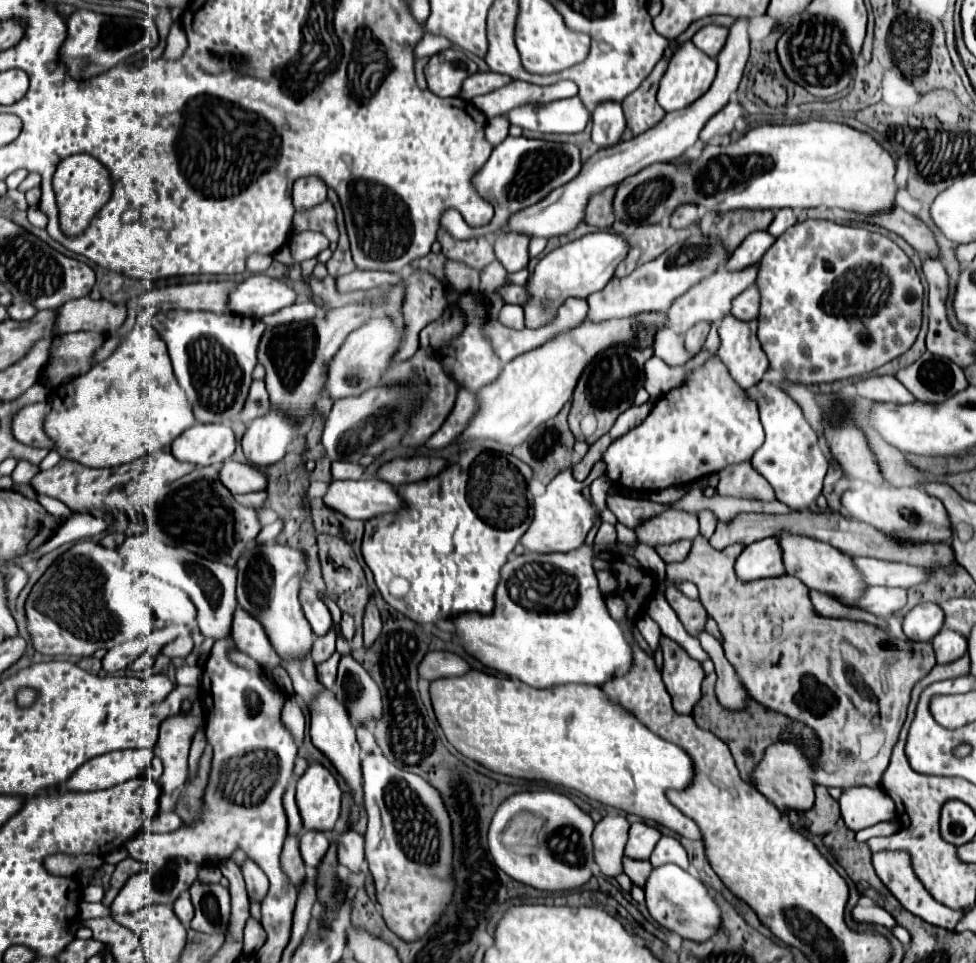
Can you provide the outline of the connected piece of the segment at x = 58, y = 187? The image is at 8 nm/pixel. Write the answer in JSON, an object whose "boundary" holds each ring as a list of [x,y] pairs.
{"boundary":[[[76,154],[68,156],[58,164],[56,178],[54,178],[54,190],[56,190],[56,200],[60,208],[60,226],[64,234],[68,236],[78,236],[86,230],[94,214],[108,202],[112,194],[112,180],[108,170],[92,156],[88,154]]]}

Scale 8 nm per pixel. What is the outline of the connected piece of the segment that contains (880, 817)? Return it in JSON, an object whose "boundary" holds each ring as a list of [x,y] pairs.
{"boundary":[[[866,786],[848,788],[844,790],[838,802],[846,826],[854,832],[894,818],[892,798],[878,788],[866,788]]]}

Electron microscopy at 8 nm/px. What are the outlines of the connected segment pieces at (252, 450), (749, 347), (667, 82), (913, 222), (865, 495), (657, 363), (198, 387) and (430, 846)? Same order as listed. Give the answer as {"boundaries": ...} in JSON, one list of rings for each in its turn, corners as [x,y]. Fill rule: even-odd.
{"boundaries":[[[[270,412],[266,418],[258,418],[250,424],[242,438],[242,450],[252,466],[264,468],[282,460],[288,452],[288,444],[296,434],[296,426],[278,412]]],[[[728,314],[718,328],[722,340],[718,356],[742,388],[752,388],[754,384],[758,384],[770,366],[756,338],[756,330],[756,320],[744,322],[734,318],[732,314]]],[[[684,42],[678,46],[678,50],[674,50],[668,68],[660,80],[660,88],[658,88],[658,104],[666,110],[666,112],[674,112],[674,110],[682,110],[688,104],[692,104],[694,100],[698,100],[714,82],[716,76],[716,60],[710,58],[708,54],[702,54],[700,48],[694,46],[694,42]]],[[[894,208],[892,212],[886,212],[886,216],[878,214],[868,218],[868,222],[884,226],[890,232],[896,232],[902,236],[922,258],[940,258],[940,250],[934,238],[934,232],[916,216],[904,212],[902,208]]],[[[860,486],[848,490],[842,496],[842,506],[848,516],[872,524],[874,528],[894,534],[904,540],[926,540],[926,542],[950,542],[952,524],[944,504],[926,494],[922,488],[880,488],[880,486]]],[[[700,352],[692,362],[688,362],[686,366],[680,366],[680,368],[670,368],[660,358],[652,356],[644,366],[644,374],[646,374],[644,388],[646,388],[646,392],[650,394],[652,400],[660,398],[662,394],[672,390],[674,386],[680,386],[686,378],[686,372],[692,370],[694,366],[700,366],[700,362],[706,362],[706,358],[710,358],[710,356],[712,356],[710,352]]],[[[170,310],[158,312],[152,326],[168,346],[174,374],[192,404],[196,420],[222,424],[238,416],[252,382],[264,322],[234,314]]],[[[366,754],[362,760],[364,774],[364,808],[368,816],[366,830],[366,862],[376,886],[376,900],[380,914],[386,926],[404,942],[420,940],[446,912],[456,890],[452,858],[454,858],[454,840],[452,840],[452,822],[448,810],[434,786],[424,778],[414,776],[396,768],[384,756]]]]}

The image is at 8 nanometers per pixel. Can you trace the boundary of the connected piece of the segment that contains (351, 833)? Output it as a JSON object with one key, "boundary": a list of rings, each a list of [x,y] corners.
{"boundary":[[[334,830],[332,834],[328,834],[330,838],[336,838],[338,842],[338,860],[342,866],[346,866],[350,872],[362,872],[362,864],[364,864],[364,838],[356,832],[356,830],[348,830],[348,832],[338,832]]]}

